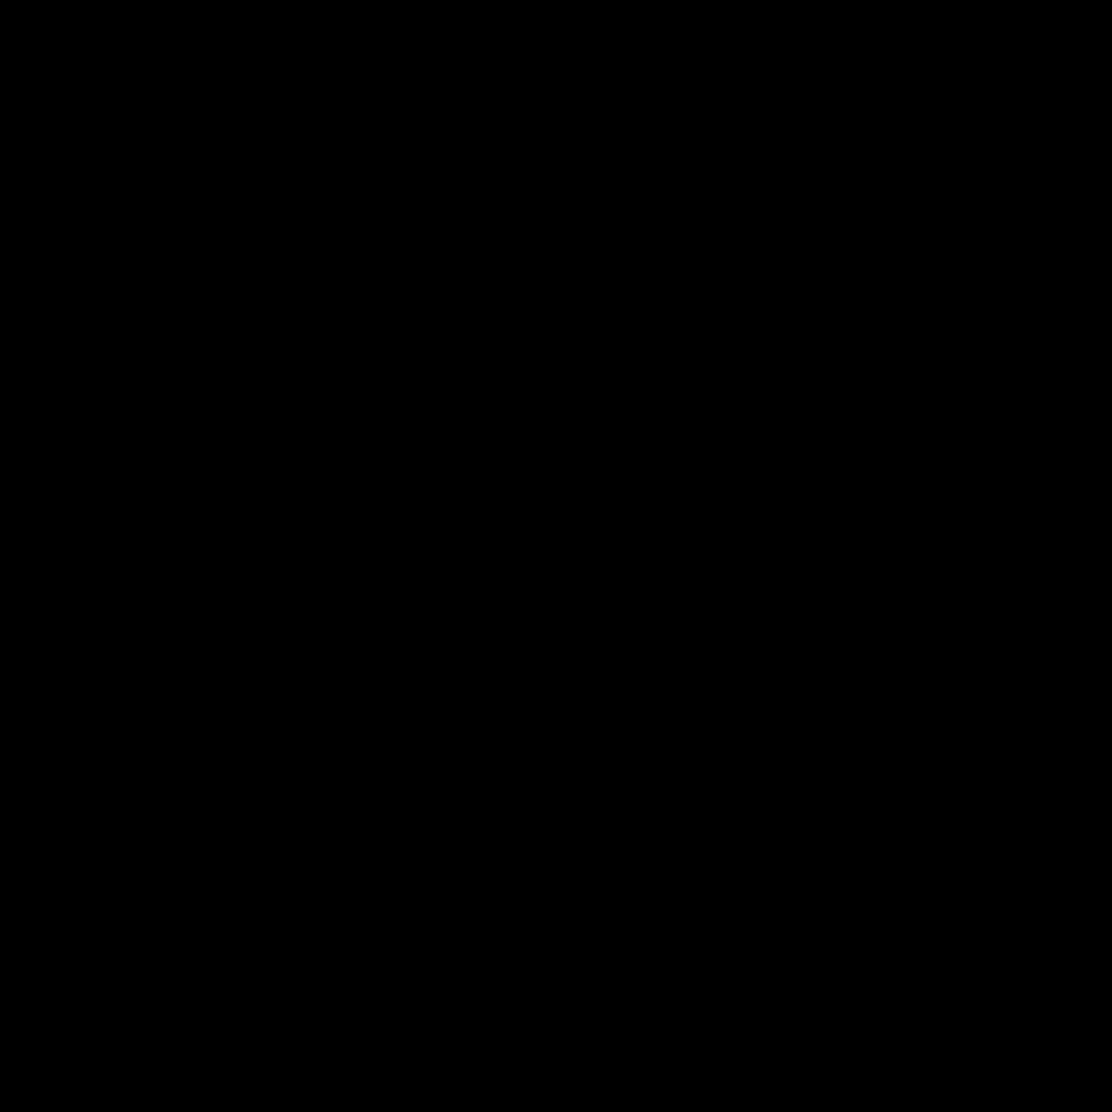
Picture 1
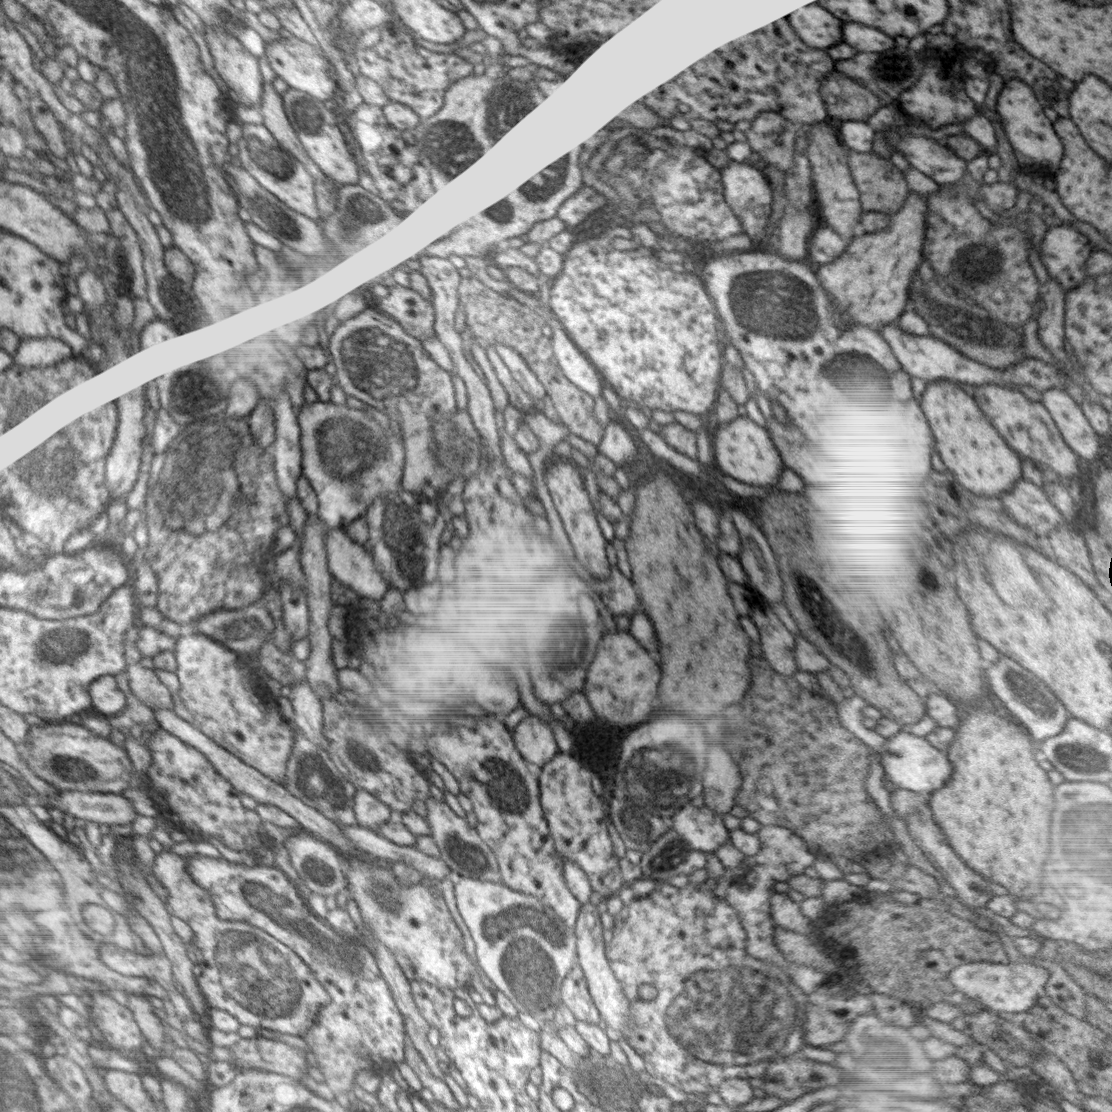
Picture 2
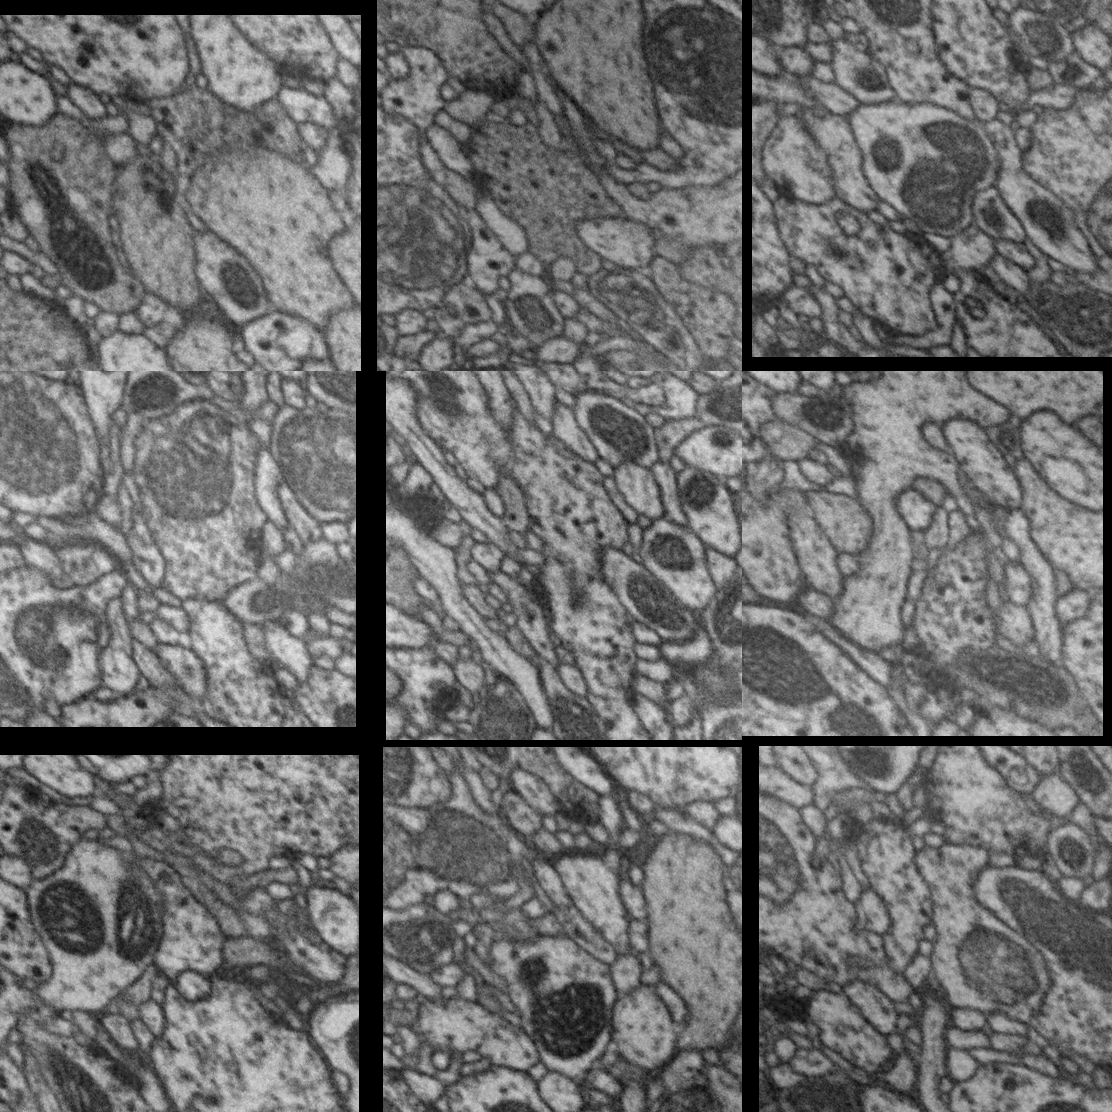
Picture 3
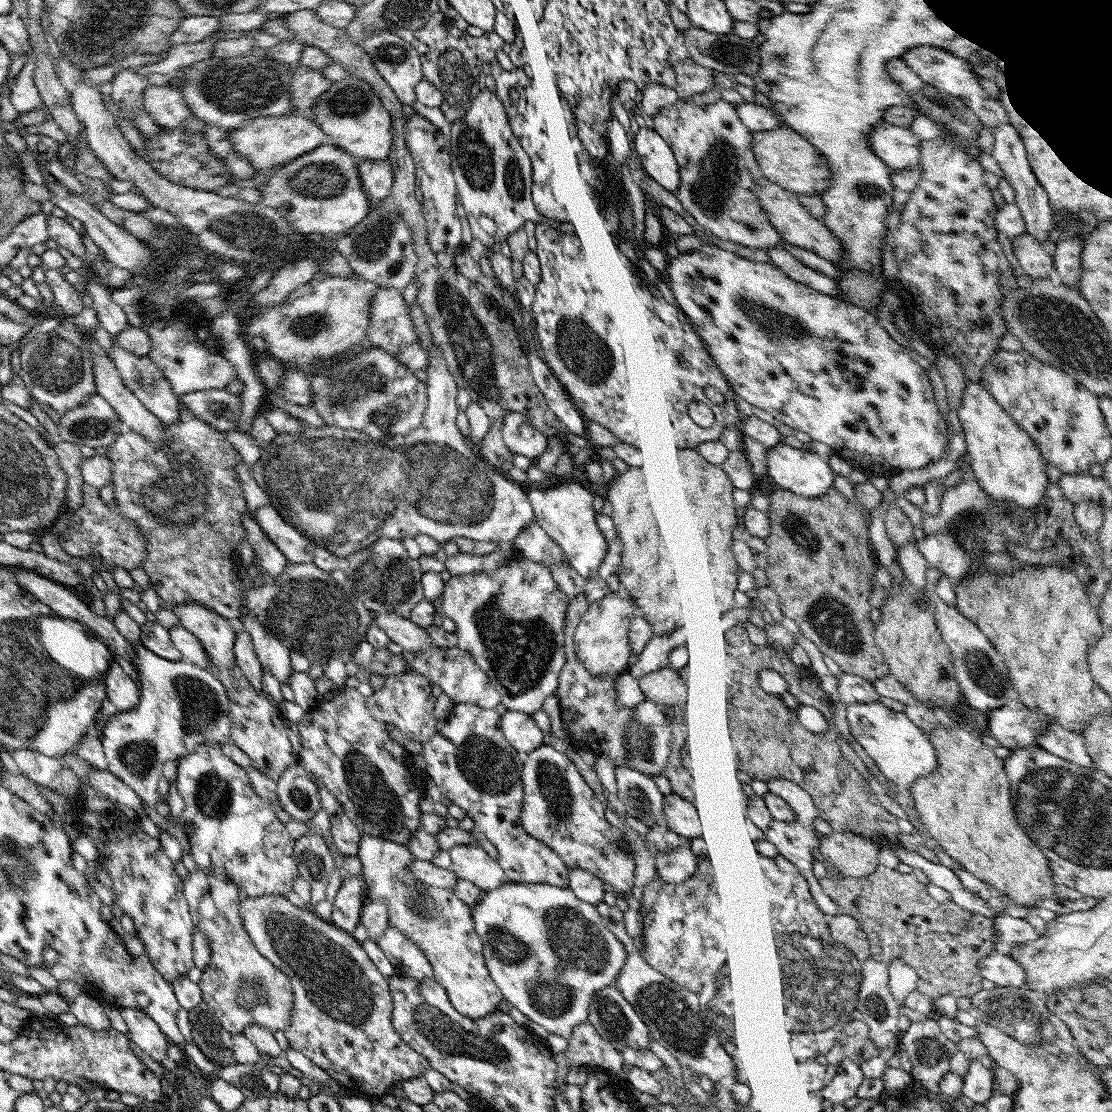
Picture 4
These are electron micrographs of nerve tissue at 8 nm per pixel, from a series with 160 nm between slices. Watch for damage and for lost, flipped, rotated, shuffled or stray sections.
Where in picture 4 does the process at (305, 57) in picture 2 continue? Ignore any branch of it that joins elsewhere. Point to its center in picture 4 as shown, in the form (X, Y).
(404, 68)

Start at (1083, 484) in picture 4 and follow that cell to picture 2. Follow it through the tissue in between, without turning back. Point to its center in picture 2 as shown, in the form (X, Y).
(1032, 510)

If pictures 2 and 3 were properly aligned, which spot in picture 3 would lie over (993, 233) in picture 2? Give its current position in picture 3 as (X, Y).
(967, 569)

